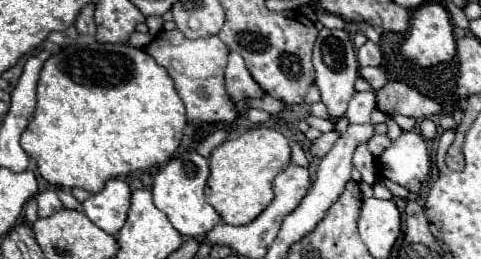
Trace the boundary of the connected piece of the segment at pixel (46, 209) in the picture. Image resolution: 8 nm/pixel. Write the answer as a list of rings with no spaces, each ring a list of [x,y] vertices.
[[[51,189],[49,191],[43,191],[43,193],[37,193],[35,199],[37,199],[37,205],[39,205],[39,217],[49,217],[55,211],[63,209],[57,193],[51,191]]]

